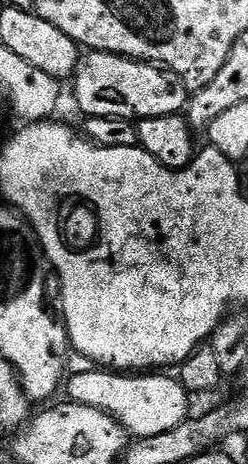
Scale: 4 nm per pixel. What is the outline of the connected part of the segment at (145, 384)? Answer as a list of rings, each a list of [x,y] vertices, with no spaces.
[[[106,372],[102,382],[70,382],[67,381],[64,390],[67,390],[69,401],[88,404],[92,408],[103,410],[110,414],[127,432],[127,435],[135,439],[147,438],[148,436],[160,436],[160,432],[168,432],[176,428],[181,422],[186,421],[188,411],[186,402],[182,398],[162,398],[162,382],[150,372]]]

